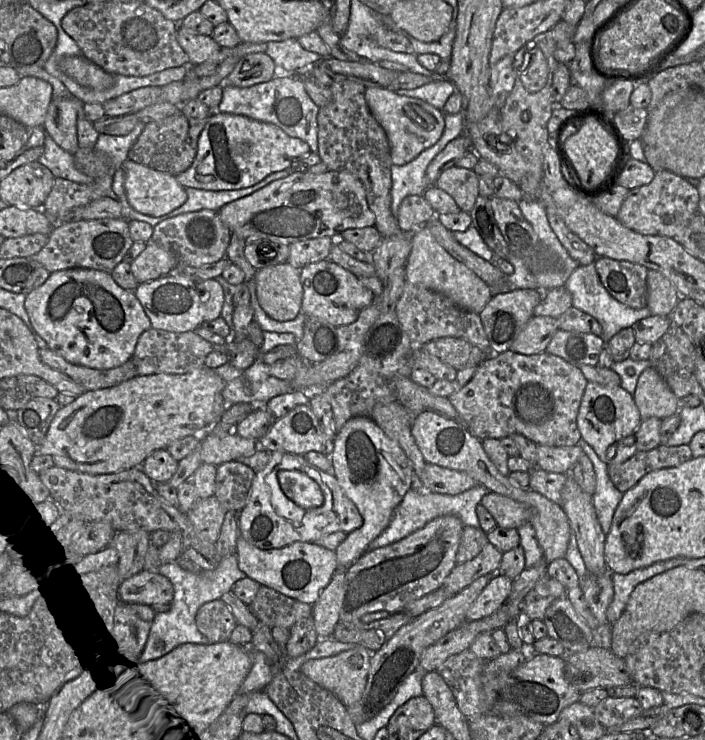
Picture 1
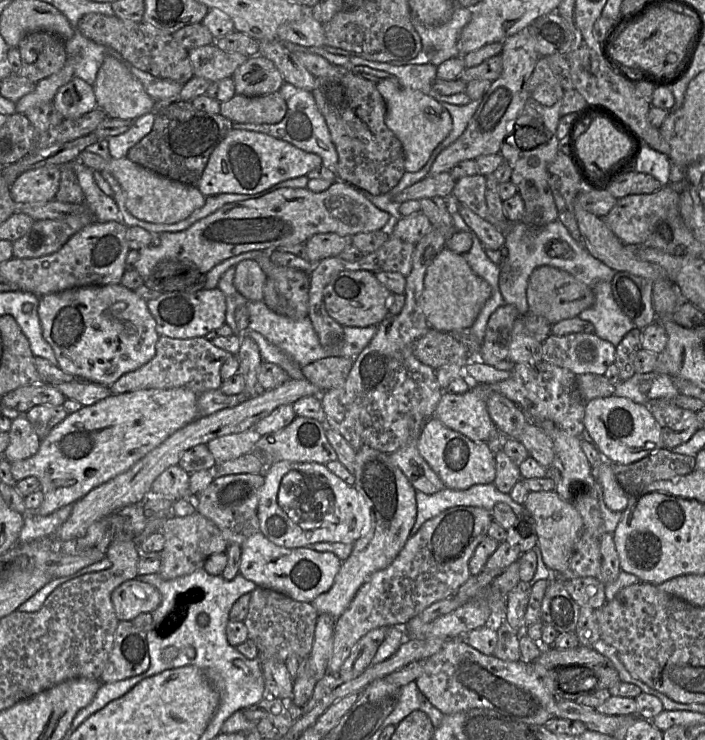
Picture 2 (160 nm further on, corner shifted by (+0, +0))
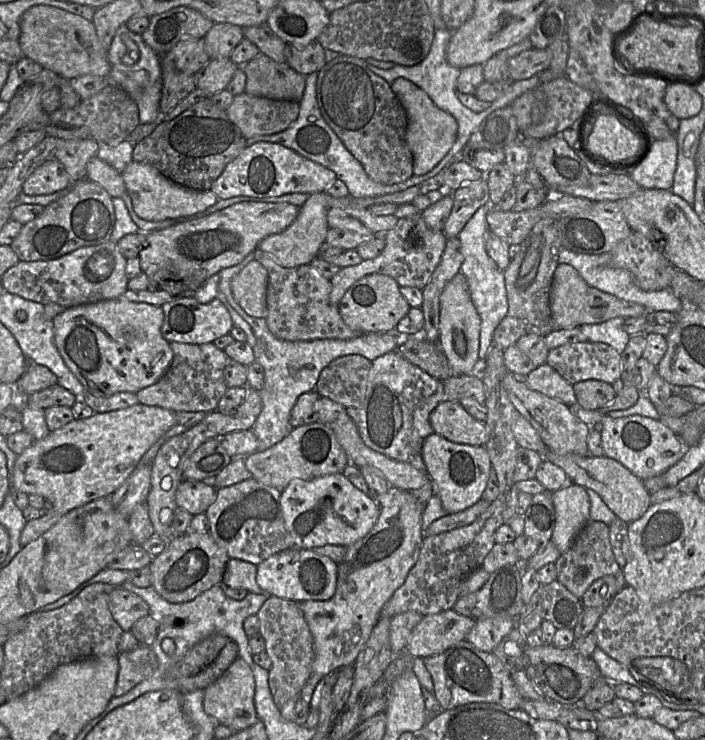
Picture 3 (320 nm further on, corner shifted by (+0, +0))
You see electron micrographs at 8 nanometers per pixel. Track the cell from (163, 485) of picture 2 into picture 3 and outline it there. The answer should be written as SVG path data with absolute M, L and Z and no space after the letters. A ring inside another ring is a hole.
M183 479L177 488L175 502L194 516L205 513L216 498L216 487L208 486L203 481Z

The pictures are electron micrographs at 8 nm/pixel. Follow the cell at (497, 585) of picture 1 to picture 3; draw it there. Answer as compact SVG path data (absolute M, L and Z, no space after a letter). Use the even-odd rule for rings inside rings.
M454 610L426 615L412 631L406 646L407 655L425 659L444 653L466 640L475 623Z

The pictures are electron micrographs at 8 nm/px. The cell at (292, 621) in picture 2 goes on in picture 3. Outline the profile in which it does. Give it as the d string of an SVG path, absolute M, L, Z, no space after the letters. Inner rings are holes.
M268 595L257 614L260 621L260 634L265 640L266 652L272 662L268 678L269 687L278 708L289 699L300 697L301 689L312 673L313 637L299 603Z

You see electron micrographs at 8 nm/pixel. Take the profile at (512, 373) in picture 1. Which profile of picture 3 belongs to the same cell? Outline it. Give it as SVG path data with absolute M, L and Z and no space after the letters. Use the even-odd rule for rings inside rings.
M455 401L439 403L430 414L433 432L450 442L485 447L488 441L486 422L474 419Z

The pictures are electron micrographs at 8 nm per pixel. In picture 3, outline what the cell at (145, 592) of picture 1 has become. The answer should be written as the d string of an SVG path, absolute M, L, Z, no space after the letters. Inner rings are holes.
M116 587L110 595L110 610L121 628L130 631L133 624L140 618L149 614L149 605L137 594Z

